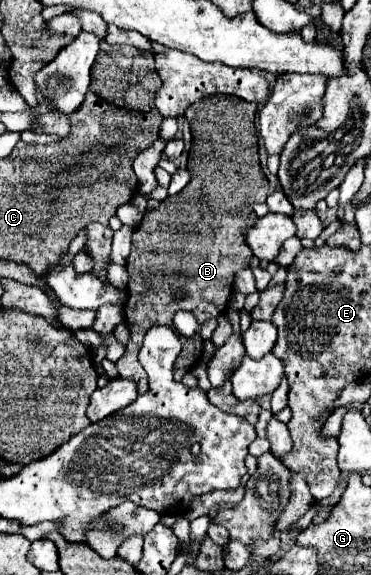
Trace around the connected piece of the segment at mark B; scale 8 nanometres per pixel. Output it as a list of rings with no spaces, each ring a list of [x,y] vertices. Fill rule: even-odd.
[[[211,95],[193,103],[185,117],[191,123],[193,131],[193,145],[189,151],[187,171],[191,181],[187,187],[177,193],[169,195],[157,209],[147,211],[139,227],[135,229],[135,241],[131,245],[131,253],[127,259],[129,271],[129,285],[127,285],[127,301],[123,305],[125,311],[125,325],[129,327],[129,343],[125,355],[115,363],[119,377],[131,379],[137,383],[139,393],[147,391],[147,373],[137,361],[139,347],[143,343],[145,333],[155,325],[173,327],[173,315],[181,309],[187,309],[195,315],[197,323],[205,323],[211,317],[221,315],[227,309],[229,295],[233,293],[233,277],[237,269],[243,269],[253,259],[251,249],[245,243],[243,229],[247,229],[247,219],[253,213],[255,203],[265,203],[269,197],[269,181],[261,171],[259,163],[259,139],[255,129],[255,113],[257,105],[247,103],[239,97],[231,95]],[[183,293],[185,297],[177,299],[175,295]]]

